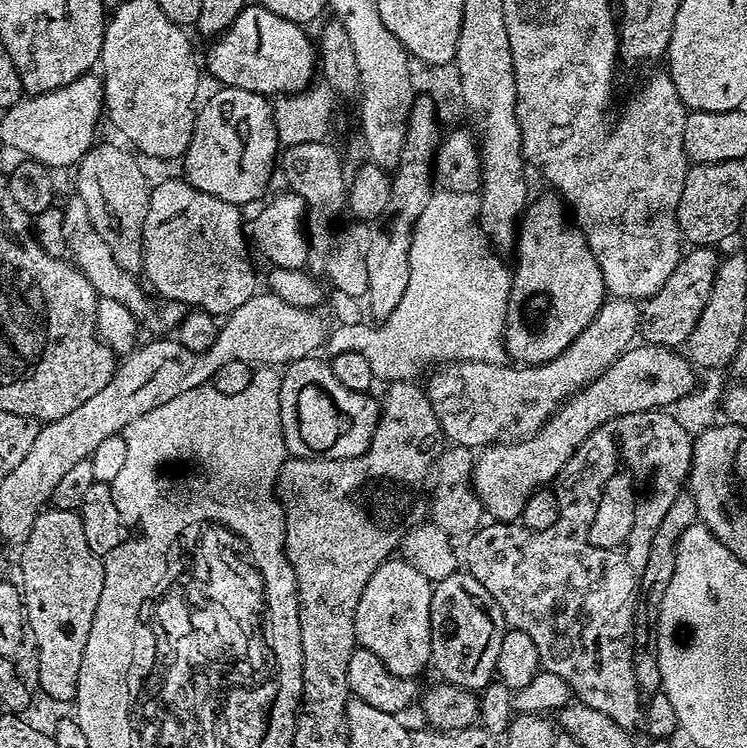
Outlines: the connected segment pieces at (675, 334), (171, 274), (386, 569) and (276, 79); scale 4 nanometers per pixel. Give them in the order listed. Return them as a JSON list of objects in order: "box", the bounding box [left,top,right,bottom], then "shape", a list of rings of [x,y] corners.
[{"box":[638,246,721,350],"shape":[[[696,246],[688,251],[681,255],[678,266],[674,266],[674,274],[666,278],[666,286],[640,304],[638,336],[643,343],[673,350],[687,345],[690,334],[694,334],[694,326],[698,326],[698,318],[702,318],[702,310],[706,310],[721,257],[716,256],[717,249],[712,246]]]},{"box":[142,178,258,318],"shape":[[[177,178],[177,180],[164,180],[161,182],[160,185],[153,187],[150,191],[150,206],[146,210],[146,222],[144,223],[144,266],[142,269],[143,275],[148,275],[147,283],[150,285],[152,283],[151,291],[155,293],[157,297],[163,298],[165,300],[177,300],[179,304],[187,306],[189,309],[192,310],[199,310],[202,312],[208,312],[211,316],[215,316],[217,318],[226,318],[231,314],[234,310],[238,310],[238,306],[242,306],[242,302],[246,302],[250,297],[257,295],[258,287],[256,288],[256,272],[254,269],[252,269],[252,260],[250,257],[248,257],[248,252],[246,249],[244,249],[244,234],[246,238],[246,232],[244,229],[244,232],[242,229],[240,229],[240,212],[241,209],[237,207],[235,204],[231,204],[230,202],[222,202],[222,198],[218,198],[214,194],[206,194],[202,190],[198,190],[196,187],[194,187],[192,184],[188,183],[187,180],[183,178]]]},{"box":[354,558,433,677],"shape":[[[389,558],[370,574],[358,610],[354,614],[354,630],[359,647],[378,654],[386,666],[399,676],[419,677],[424,667],[432,664],[430,646],[430,598],[433,581],[422,578],[405,560]]]},{"box":[206,3,318,98],"shape":[[[249,3],[215,41],[208,52],[206,72],[226,88],[250,90],[269,98],[303,92],[318,72],[318,48],[305,29],[286,18],[278,18],[260,3]]]}]

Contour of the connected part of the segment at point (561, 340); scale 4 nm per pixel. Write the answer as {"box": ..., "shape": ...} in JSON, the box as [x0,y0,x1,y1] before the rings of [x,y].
{"box":[504,195,606,366],"shape":[[[537,195],[528,206],[518,225],[514,249],[516,268],[514,264],[504,349],[520,366],[545,364],[558,358],[590,326],[606,299],[602,270],[598,270],[583,232],[570,219],[561,197],[546,195]]]}

